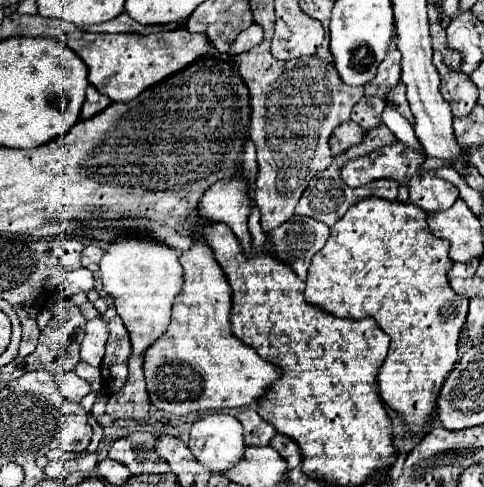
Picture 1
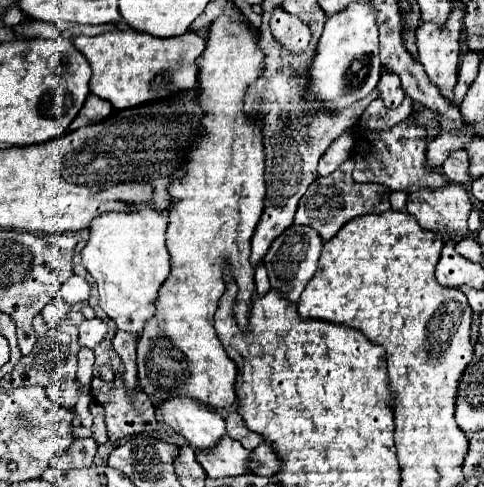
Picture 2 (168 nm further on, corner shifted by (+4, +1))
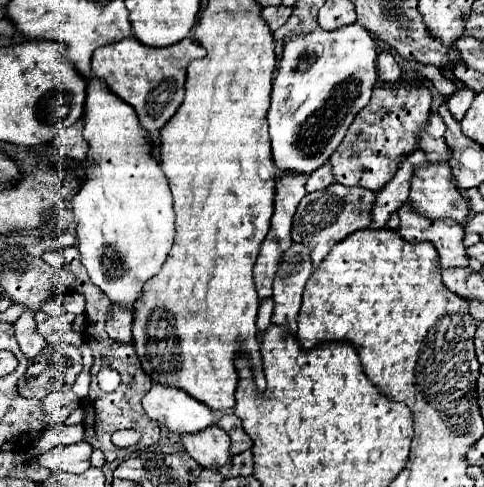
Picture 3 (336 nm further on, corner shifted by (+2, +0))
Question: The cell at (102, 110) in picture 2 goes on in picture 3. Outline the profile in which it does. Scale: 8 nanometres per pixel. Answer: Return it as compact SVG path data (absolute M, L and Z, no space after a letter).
M84 119L76 121L74 125L66 127L56 139L54 139L54 147L66 155L66 157L72 157L76 161L82 161L86 159L86 153L88 153L88 141L84 141L82 137L82 131L84 131Z

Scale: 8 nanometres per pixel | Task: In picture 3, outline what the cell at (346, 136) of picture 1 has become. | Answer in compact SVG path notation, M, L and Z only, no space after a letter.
M328 161L328 163L324 163L318 171L314 171L314 173L308 175L306 191L308 191L308 193L312 193L312 191L320 191L320 189L324 189L324 187L328 187L328 185L332 185L332 183L334 183L332 163Z

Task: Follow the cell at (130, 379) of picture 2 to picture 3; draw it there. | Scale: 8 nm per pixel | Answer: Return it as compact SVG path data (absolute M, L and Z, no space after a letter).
M112 307L108 321L106 321L106 331L110 339L116 341L118 345L130 345L132 343L132 321L134 321L134 315L128 315L128 311L116 311L116 307Z

